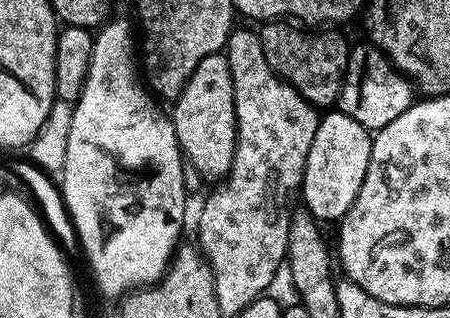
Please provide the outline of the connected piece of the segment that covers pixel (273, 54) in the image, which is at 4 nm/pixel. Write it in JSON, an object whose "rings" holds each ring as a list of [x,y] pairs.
{"rings":[[[268,20],[261,26],[264,27],[259,27],[258,33],[262,44],[262,52],[266,52],[266,60],[272,71],[291,84],[310,105],[317,108],[323,108],[323,106],[328,106],[324,108],[335,107],[340,96],[340,89],[344,83],[350,42],[347,42],[344,38],[339,38],[336,34],[303,34],[302,31],[295,30],[295,28],[300,28],[284,20]]]}

